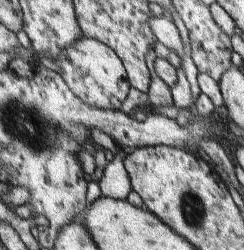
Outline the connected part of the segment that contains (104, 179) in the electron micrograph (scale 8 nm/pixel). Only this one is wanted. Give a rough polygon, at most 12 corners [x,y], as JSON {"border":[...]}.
{"border":[[118,146],[100,178],[104,197],[126,198],[132,191]]}

